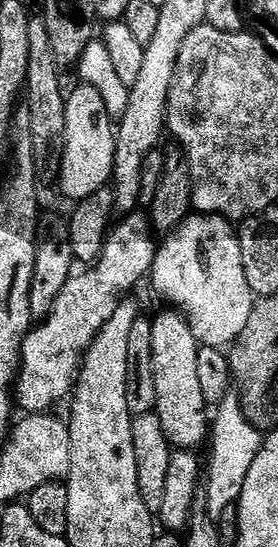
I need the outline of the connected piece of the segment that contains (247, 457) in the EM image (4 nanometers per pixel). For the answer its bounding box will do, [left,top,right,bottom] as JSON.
[202,393,262,517]

